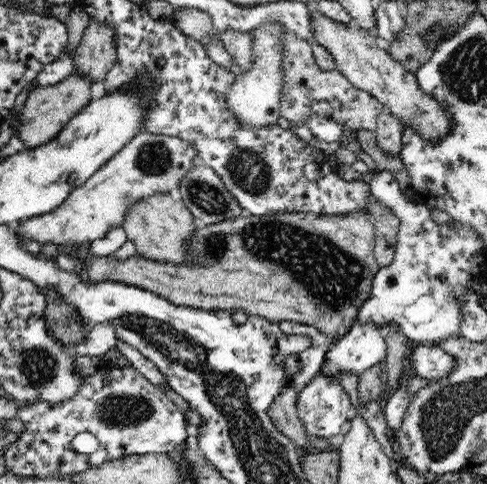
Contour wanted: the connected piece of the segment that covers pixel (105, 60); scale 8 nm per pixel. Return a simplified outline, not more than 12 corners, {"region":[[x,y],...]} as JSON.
{"region":[[91,22],[74,68],[103,81],[117,59],[112,24]]}

